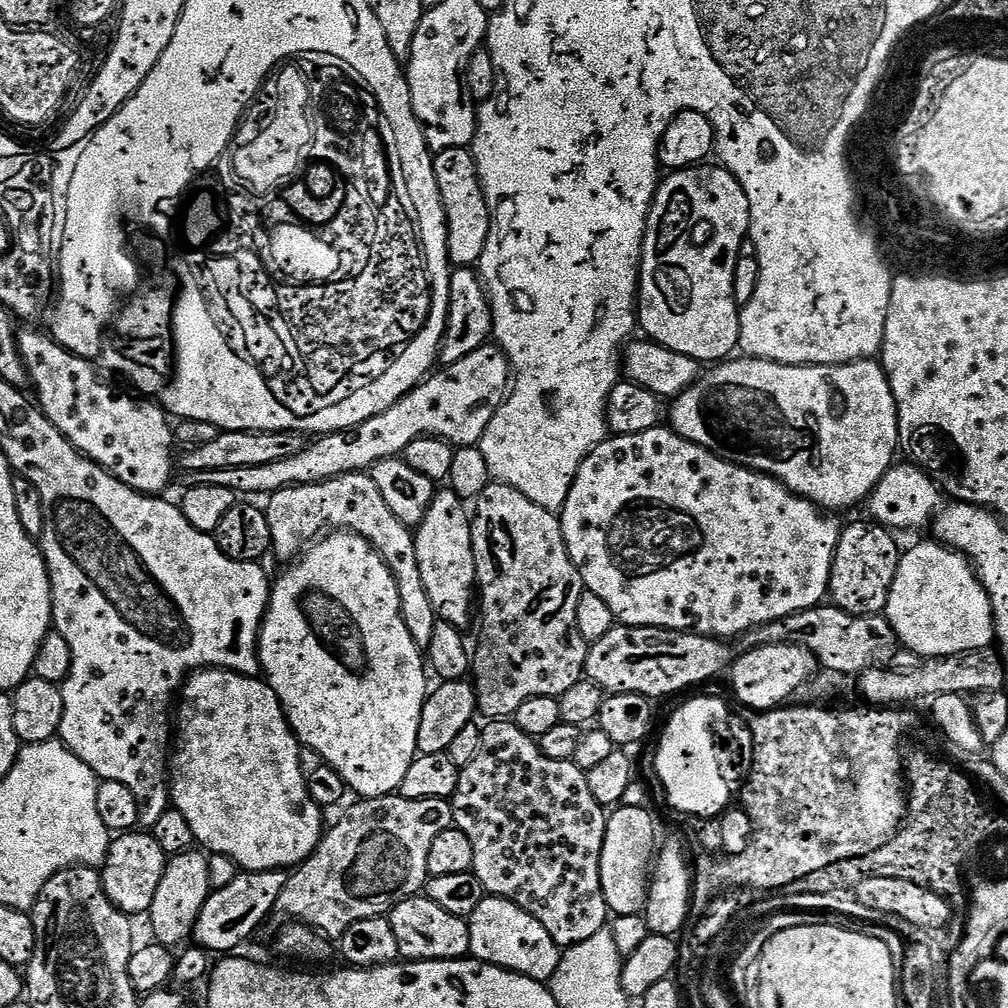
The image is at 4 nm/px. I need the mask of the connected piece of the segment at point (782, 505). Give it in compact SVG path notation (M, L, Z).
M671 427L651 428L642 434L629 436L613 435L603 440L594 451L582 462L566 498L564 507L558 513L560 529L566 542L566 550L582 578L587 591L598 594L606 606L615 614L621 625L630 628L669 628L675 632L694 631L701 636L713 638L732 638L743 632L751 633L764 624L772 624L776 620L784 620L795 612L804 612L815 608L829 595L831 582L831 564L834 562L836 547L842 531L837 517L822 514L821 509L794 495L780 481L763 472L755 472L753 468L743 468L732 464L710 450L682 438Z

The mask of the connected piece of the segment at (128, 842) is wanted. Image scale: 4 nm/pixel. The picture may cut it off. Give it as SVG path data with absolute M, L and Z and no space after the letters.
M133 830L117 835L109 843L108 857L100 872L106 898L110 898L117 910L127 914L129 918L143 917L154 902L154 894L158 894L165 863L162 846L158 846L156 839L147 831Z

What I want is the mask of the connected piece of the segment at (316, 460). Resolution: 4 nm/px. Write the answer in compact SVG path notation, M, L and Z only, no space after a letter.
M495 343L484 344L470 355L464 356L458 362L441 367L431 375L420 381L416 388L402 397L390 410L370 418L370 422L362 422L357 428L347 428L344 432L329 432L321 435L309 443L301 452L294 454L294 458L282 458L282 462L270 462L266 466L242 466L230 470L199 473L198 480L201 484L226 486L237 494L253 492L254 495L263 497L282 490L293 488L299 484L317 484L326 482L330 478L338 478L347 472L368 472L378 462L394 460L403 457L406 446L423 436L437 436L440 440L447 440L453 446L470 448L479 445L484 431L489 426L495 412L503 406L510 392L510 365L507 356L500 351Z

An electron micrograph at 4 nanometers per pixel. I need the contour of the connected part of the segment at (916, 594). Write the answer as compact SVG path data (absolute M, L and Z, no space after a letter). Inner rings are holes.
M939 542L916 544L909 552L905 551L897 566L897 576L888 594L886 615L894 630L897 641L907 651L919 658L947 658L961 656L963 652L976 653L991 649L996 640L996 619L992 613L992 603L976 577L972 561L963 552L953 552Z

